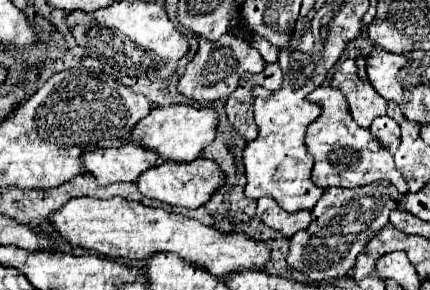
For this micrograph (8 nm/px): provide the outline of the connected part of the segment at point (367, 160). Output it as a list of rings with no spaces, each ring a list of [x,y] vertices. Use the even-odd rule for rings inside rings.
[[[318,86],[308,94],[308,100],[322,108],[320,116],[308,126],[306,130],[306,148],[314,156],[314,170],[312,180],[320,188],[342,186],[342,188],[356,188],[376,180],[390,180],[400,194],[408,192],[406,180],[394,166],[394,158],[380,146],[380,142],[370,134],[370,130],[360,128],[348,112],[346,98],[340,90],[332,86]]]

